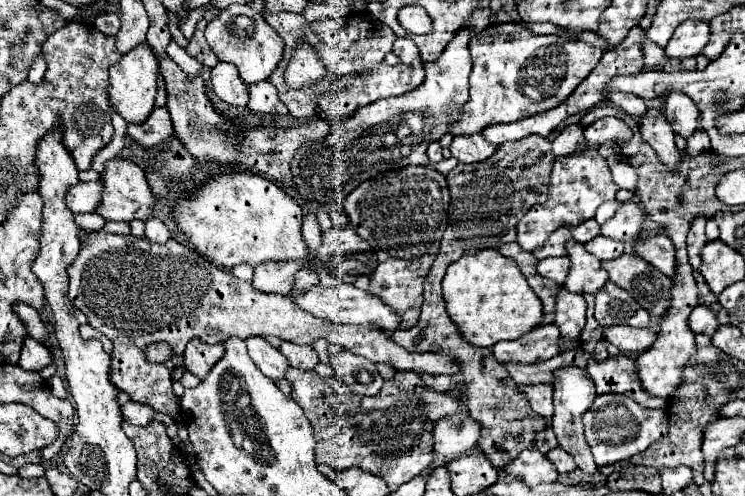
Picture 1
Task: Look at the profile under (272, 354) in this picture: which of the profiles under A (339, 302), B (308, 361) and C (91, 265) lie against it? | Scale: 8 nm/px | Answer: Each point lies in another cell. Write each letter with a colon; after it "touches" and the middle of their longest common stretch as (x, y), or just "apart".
A: apart
B: touches (284, 356)
C: touches (254, 335)

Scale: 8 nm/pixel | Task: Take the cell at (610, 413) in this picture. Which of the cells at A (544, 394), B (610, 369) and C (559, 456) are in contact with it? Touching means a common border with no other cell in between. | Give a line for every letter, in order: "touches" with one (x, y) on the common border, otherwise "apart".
A: apart
B: touches (634, 399)
C: apart

